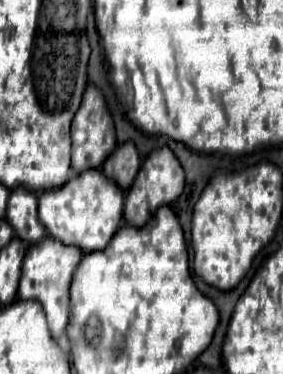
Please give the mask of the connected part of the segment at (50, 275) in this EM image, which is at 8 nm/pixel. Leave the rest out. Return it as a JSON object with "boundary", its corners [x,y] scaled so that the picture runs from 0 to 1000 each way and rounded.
{"boundary":[[[159,631],[138,652],[117,652],[95,668],[95,695],[81,695],[81,733],[74,733],[60,797],[131,802],[152,813],[152,829],[166,840],[173,888],[194,909],[208,909],[237,882],[244,765],[251,765],[251,738],[258,738],[272,706],[286,701],[286,690],[293,690],[293,674],[279,674],[279,663],[208,652],[208,642],[166,642],[166,631]]]}

